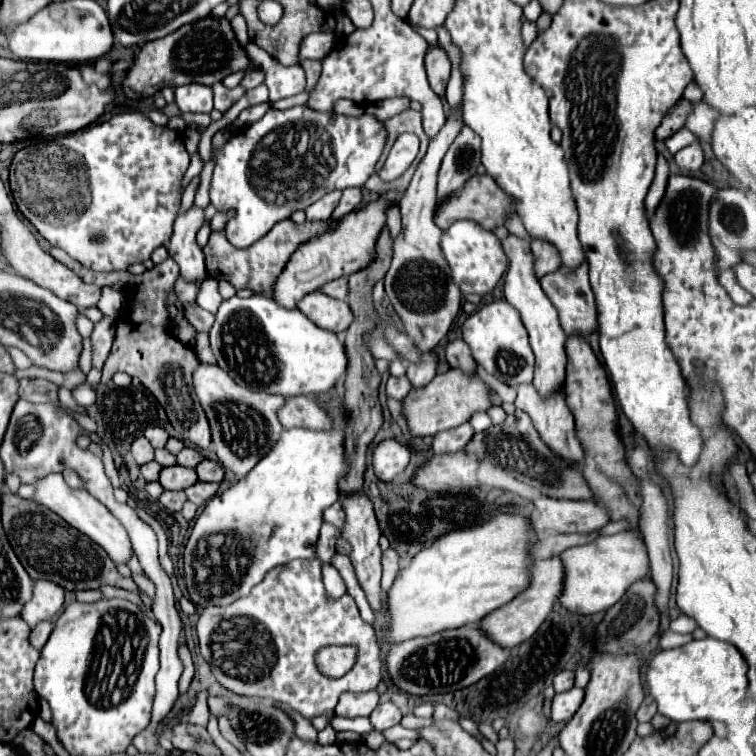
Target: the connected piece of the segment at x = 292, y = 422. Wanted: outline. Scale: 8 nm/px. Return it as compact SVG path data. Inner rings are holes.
M306 395L288 397L278 411L278 421L284 427L326 427L330 419L322 415L322 409Z

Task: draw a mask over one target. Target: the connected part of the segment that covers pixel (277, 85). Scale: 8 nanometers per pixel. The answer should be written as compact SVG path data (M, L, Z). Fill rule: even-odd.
M248 43L248 51L254 57L254 65L262 67L262 71L264 71L264 85L270 91L272 103L278 99L284 99L284 97L298 95L306 89L304 71L300 65L294 65L294 67L280 65L278 61L274 61L270 55L266 55L266 51L262 51L254 43Z

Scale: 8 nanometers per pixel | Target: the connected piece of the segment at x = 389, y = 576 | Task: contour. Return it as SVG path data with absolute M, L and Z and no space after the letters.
M386 549L382 553L382 579L384 579L384 591L388 591L394 583L394 577L396 573L400 571L400 565L398 565L398 553L394 549Z

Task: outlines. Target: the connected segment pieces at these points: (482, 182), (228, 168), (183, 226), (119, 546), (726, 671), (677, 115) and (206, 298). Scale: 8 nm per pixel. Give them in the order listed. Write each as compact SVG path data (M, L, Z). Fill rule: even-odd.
M474 175L474 179L470 179L470 183L466 183L466 187L462 191L458 191L458 195L454 195L454 199L450 199L450 203L442 203L442 211L436 211L434 221L438 223L440 229L448 229L454 221L472 219L492 231L492 229L504 225L508 215L516 215L514 197L506 195L490 175Z
M306 105L286 111L268 109L268 113L254 125L232 133L232 137L228 137L228 141L216 149L214 155L210 205L214 205L218 213L232 211L232 217L226 223L228 241L234 247L250 247L262 239L278 221L288 219L296 211L304 211L326 193L346 187L362 187L374 173L374 165L382 155L384 139L386 135L382 131L382 123L372 115L322 115L318 111L310 111Z
M192 207L174 221L174 233L168 243L170 257L180 265L180 277L190 283L202 283L208 273L204 267L202 249L196 245L196 233L202 227L204 211Z
M50 473L42 479L38 479L34 483L34 501L48 507L62 519L66 519L66 523L70 523L72 527L78 527L78 531L82 531L84 535L90 535L90 539L94 539L110 555L110 559L114 559L114 563L126 563L130 559L132 545L130 545L124 525L86 489L68 487L62 473Z
M704 637L676 649L656 653L644 673L646 691L658 703L658 713L670 721L722 721L732 723L744 711L748 665L742 653L724 641Z
M680 99L662 119L660 127L656 129L656 141L666 141L670 135L674 135L676 131L680 131L686 123L686 115L690 113L692 103L686 99Z
M206 279L202 285L200 285L200 291L198 291L198 297L196 297L196 303L210 311L210 313L216 313L220 303L222 303L222 295L218 291L218 281L216 279Z

